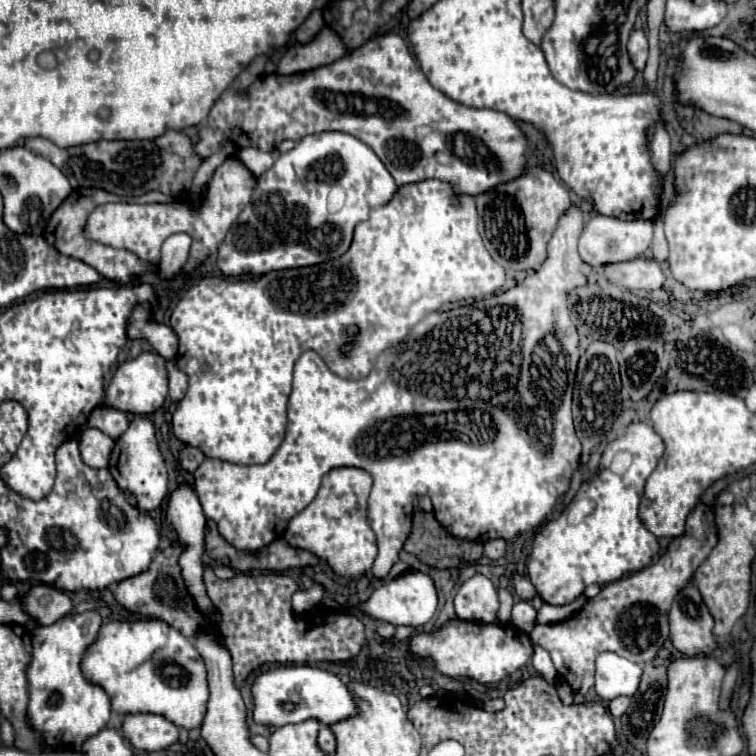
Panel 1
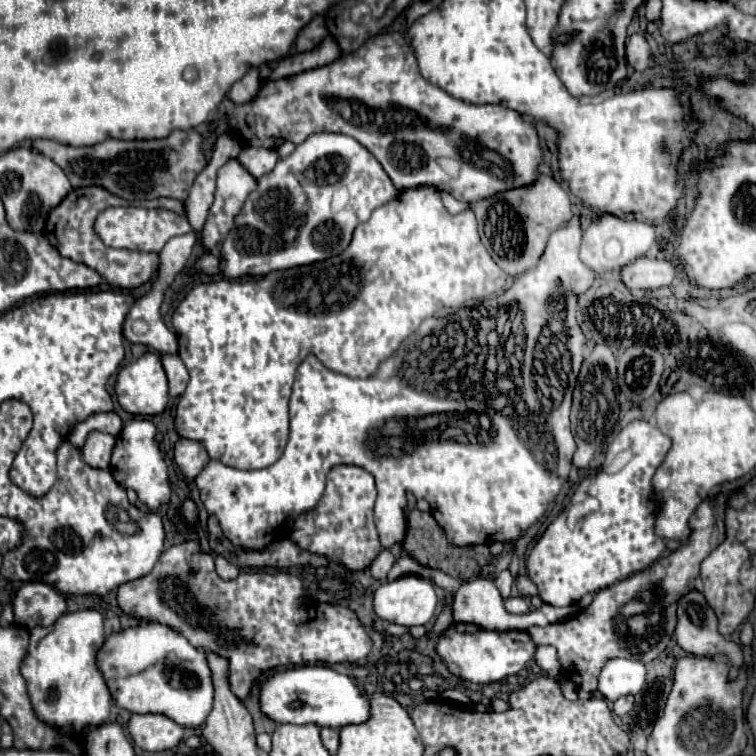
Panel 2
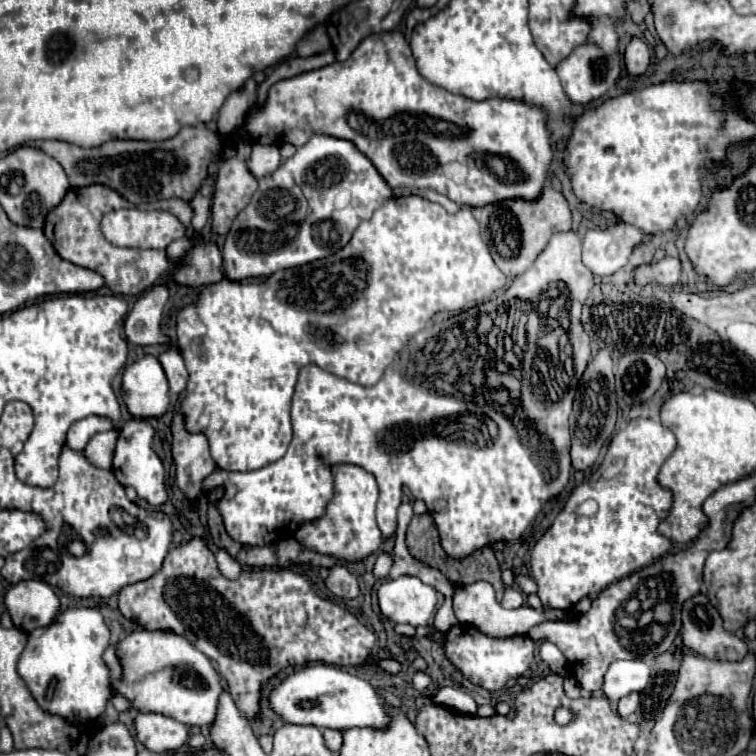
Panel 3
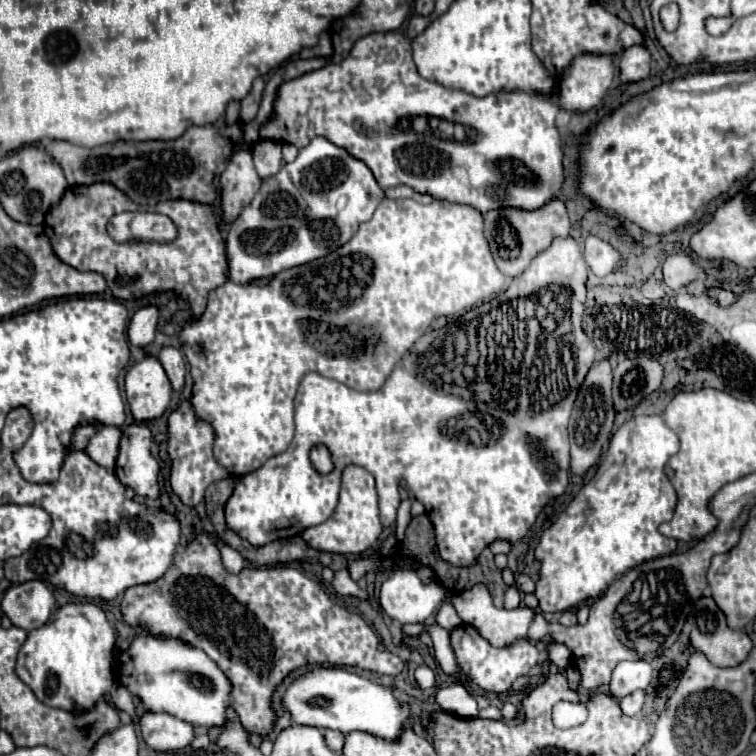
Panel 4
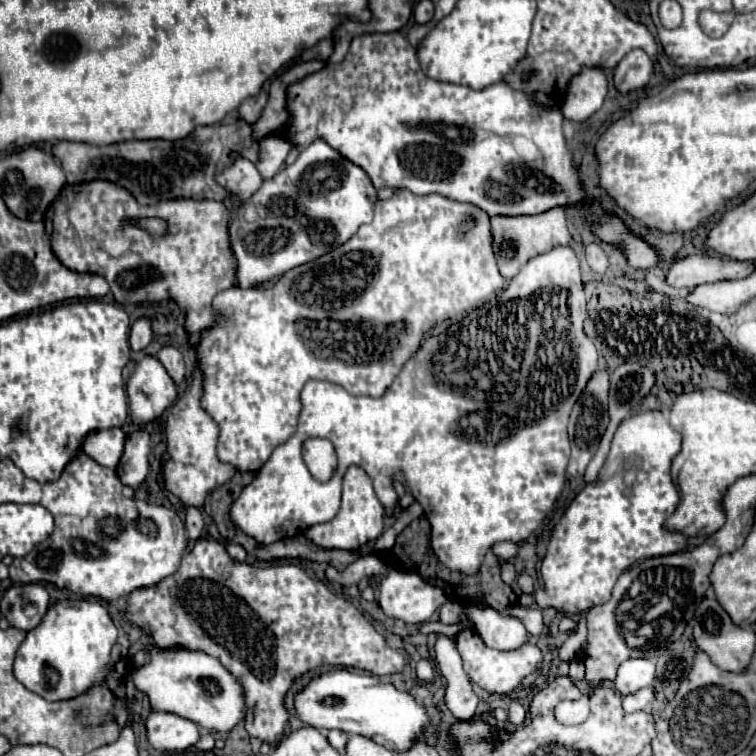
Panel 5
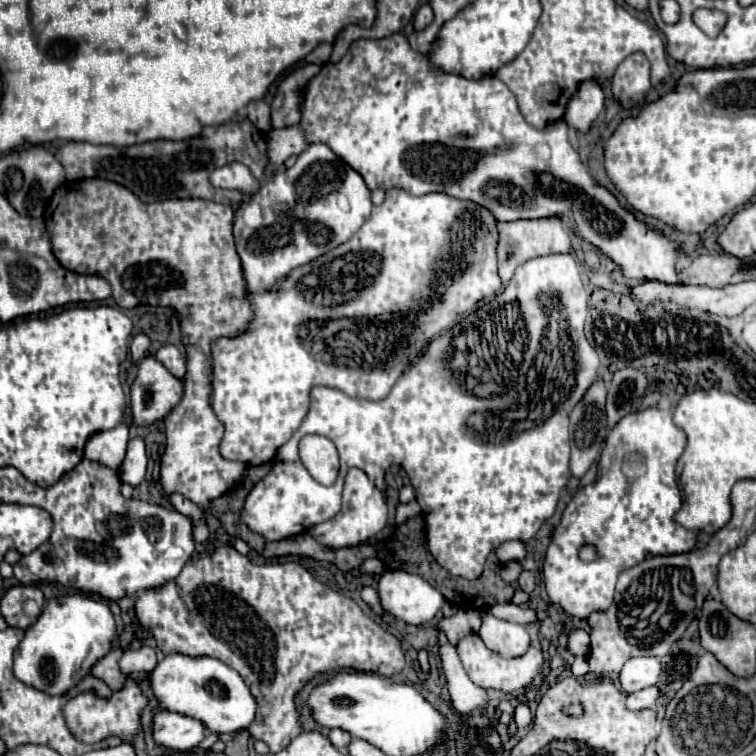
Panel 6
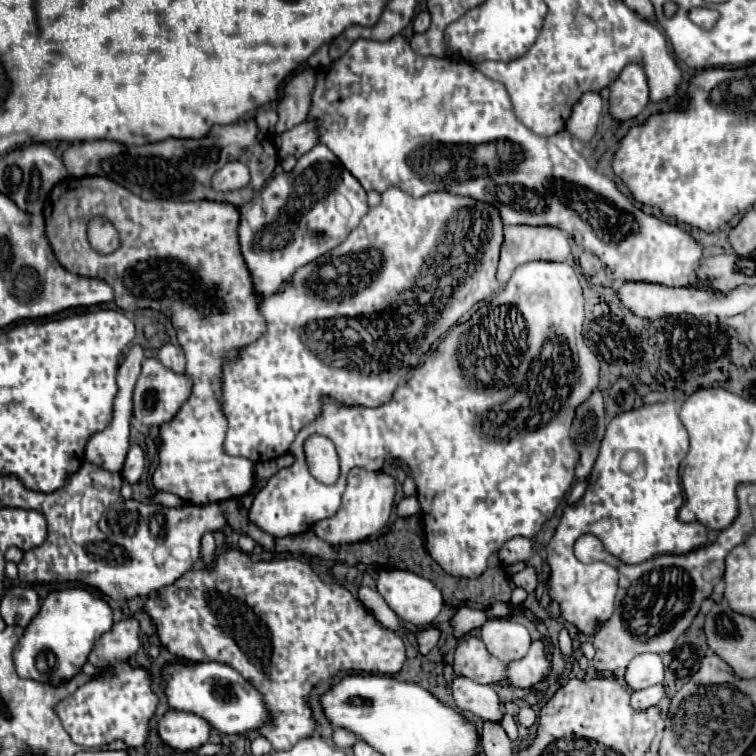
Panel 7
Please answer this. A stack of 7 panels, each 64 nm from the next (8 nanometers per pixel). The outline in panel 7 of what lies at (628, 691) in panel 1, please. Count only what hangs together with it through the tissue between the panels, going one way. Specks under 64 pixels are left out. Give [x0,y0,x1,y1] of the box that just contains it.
[626,654,664,690]

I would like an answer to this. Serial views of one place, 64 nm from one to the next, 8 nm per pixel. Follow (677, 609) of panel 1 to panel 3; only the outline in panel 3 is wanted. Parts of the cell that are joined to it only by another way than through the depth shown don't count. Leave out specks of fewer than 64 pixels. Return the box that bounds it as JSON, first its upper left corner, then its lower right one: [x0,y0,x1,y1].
[682,594,748,662]

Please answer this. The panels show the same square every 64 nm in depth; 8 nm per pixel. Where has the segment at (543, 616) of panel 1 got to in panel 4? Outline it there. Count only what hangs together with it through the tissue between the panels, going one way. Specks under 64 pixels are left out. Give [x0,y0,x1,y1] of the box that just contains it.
[452,584,536,646]

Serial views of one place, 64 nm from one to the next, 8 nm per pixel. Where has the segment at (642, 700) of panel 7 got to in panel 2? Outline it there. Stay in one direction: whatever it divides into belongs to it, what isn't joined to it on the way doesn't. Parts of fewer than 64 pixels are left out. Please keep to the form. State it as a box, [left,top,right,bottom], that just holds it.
[612,696,634,716]

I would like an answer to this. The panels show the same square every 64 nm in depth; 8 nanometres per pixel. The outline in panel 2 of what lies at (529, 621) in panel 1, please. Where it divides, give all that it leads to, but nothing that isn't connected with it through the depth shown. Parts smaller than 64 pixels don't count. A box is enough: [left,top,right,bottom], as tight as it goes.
[504,596,530,614]

